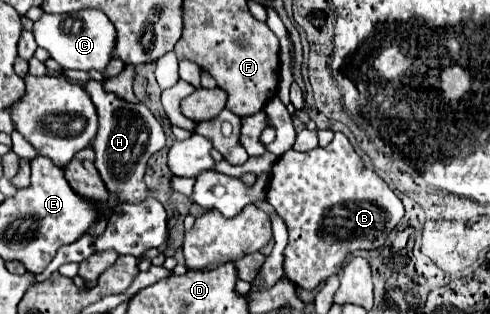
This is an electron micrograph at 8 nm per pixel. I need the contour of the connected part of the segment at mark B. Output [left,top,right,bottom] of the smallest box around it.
[268,132,404,290]

